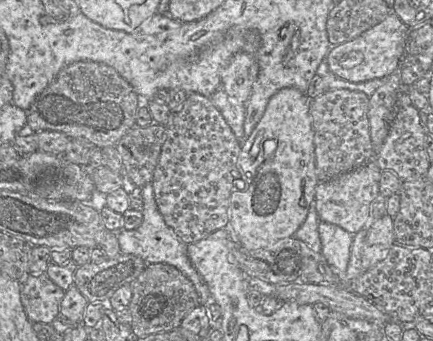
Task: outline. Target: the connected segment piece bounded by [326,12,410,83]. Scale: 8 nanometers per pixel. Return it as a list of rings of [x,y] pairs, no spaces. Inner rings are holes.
[[[392,12],[356,39],[331,47],[326,56],[328,67],[339,78],[354,83],[387,77],[398,69],[409,31],[410,28]]]

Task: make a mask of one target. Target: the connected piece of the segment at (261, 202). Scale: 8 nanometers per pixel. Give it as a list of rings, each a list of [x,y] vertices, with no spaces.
[[[283,88],[276,92],[269,100],[264,114],[255,126],[251,135],[243,140],[240,154],[237,160],[237,168],[233,170],[233,187],[230,195],[229,206],[229,229],[236,237],[236,241],[247,250],[262,249],[274,244],[278,240],[290,236],[294,236],[299,227],[303,224],[307,217],[307,213],[312,201],[315,199],[315,189],[319,183],[316,172],[314,132],[309,114],[309,106],[311,99],[295,88]]]

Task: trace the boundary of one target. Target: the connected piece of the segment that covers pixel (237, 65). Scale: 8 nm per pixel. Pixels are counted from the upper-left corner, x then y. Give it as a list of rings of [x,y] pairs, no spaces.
[[[239,52],[232,56],[221,73],[221,88],[227,95],[242,104],[246,104],[253,84],[259,72],[254,56]]]

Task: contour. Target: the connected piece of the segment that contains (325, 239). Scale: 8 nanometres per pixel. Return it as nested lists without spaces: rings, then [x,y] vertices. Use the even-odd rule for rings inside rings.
[[[321,220],[318,231],[322,255],[332,272],[338,278],[345,279],[354,235],[338,225]]]

